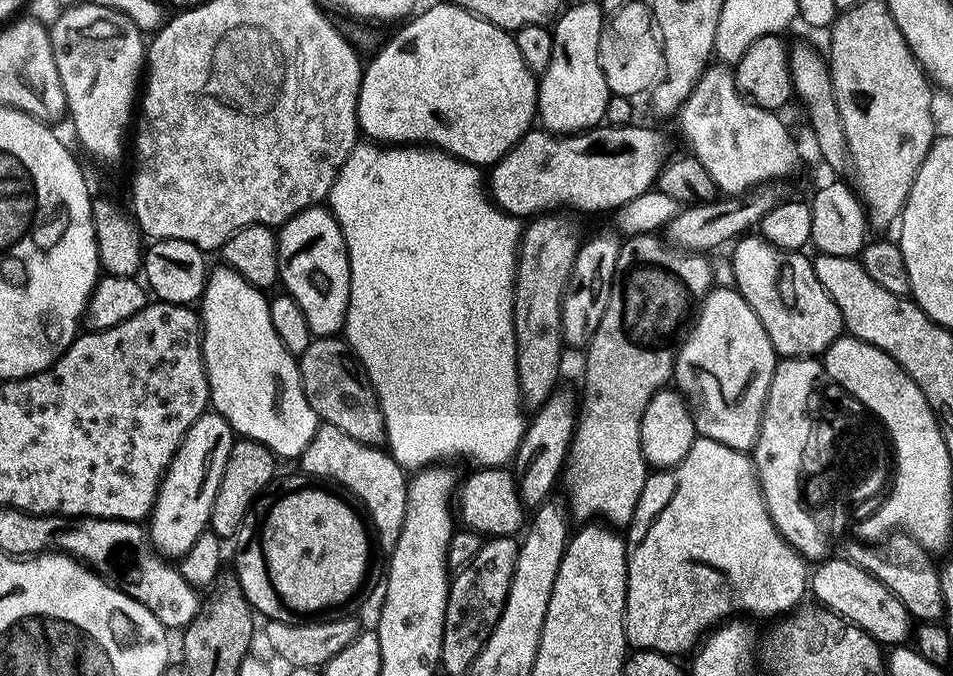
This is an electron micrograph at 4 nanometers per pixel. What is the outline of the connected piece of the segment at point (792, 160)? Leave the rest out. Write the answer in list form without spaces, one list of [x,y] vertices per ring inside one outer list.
[[[709,66],[704,69],[700,80],[690,98],[686,100],[678,113],[680,128],[688,139],[691,155],[695,156],[702,166],[714,178],[717,189],[724,194],[744,194],[757,186],[764,186],[767,180],[780,180],[788,176],[800,164],[800,152],[788,133],[788,128],[779,120],[777,113],[771,108],[760,108],[752,103],[739,88],[733,69],[728,66]]]

